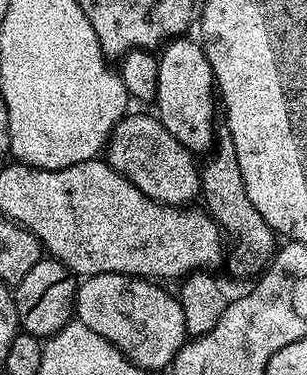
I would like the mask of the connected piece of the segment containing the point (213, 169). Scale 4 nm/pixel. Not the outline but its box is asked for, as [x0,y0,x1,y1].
[200,127,276,278]

